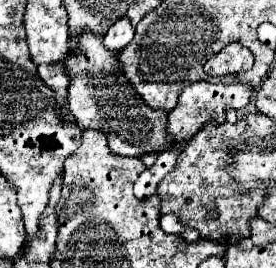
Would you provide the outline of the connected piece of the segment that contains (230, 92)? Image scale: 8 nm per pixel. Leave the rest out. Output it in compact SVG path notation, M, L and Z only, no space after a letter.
M198 81L194 85L188 85L182 95L178 105L168 113L168 133L174 137L174 141L182 141L190 135L194 135L196 131L200 131L206 123L216 121L222 123L224 121L224 111L226 107L234 107L234 109L242 109L250 103L254 89L250 89L250 85L242 85L242 83L208 83L208 81Z

